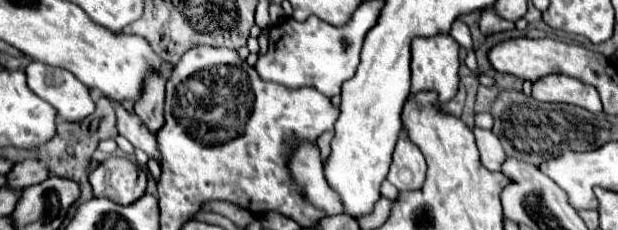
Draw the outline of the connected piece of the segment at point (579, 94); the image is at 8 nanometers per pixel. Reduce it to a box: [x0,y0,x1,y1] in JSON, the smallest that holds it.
[531,74,601,114]

